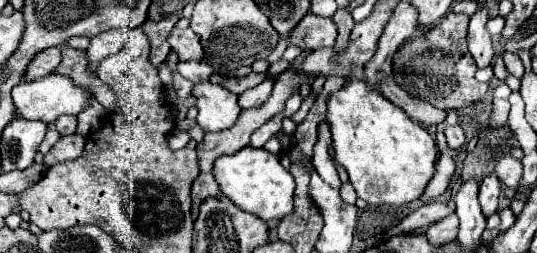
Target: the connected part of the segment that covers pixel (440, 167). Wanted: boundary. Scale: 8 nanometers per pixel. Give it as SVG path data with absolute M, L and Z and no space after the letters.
M456 110L447 111L447 117L443 123L437 126L436 144L440 153L440 158L436 165L435 176L430 180L422 195L422 200L430 202L434 198L440 196L449 186L452 175L455 171L455 163L453 162L449 147L447 146L443 130L447 126L453 126L458 123L458 115Z

